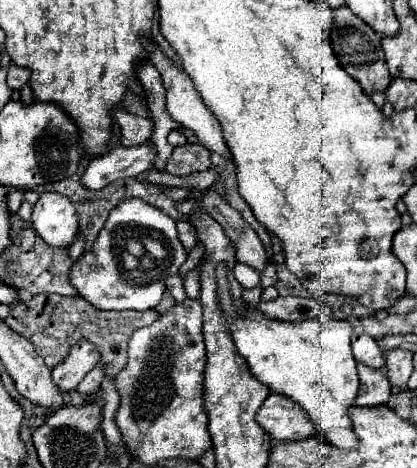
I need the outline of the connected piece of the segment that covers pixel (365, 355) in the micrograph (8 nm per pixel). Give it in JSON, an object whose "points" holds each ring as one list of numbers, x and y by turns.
{"points":[[354,335,352,337,352,349,354,349,354,357,360,363,366,363,374,369,382,369,386,365,386,357,382,353,382,349,378,347,378,343,370,337,370,335]]}

